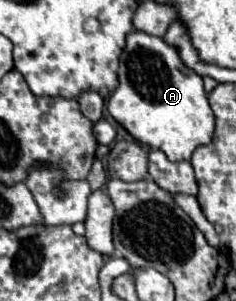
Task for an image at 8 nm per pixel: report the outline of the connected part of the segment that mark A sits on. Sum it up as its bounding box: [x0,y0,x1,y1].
[108,30,214,162]

